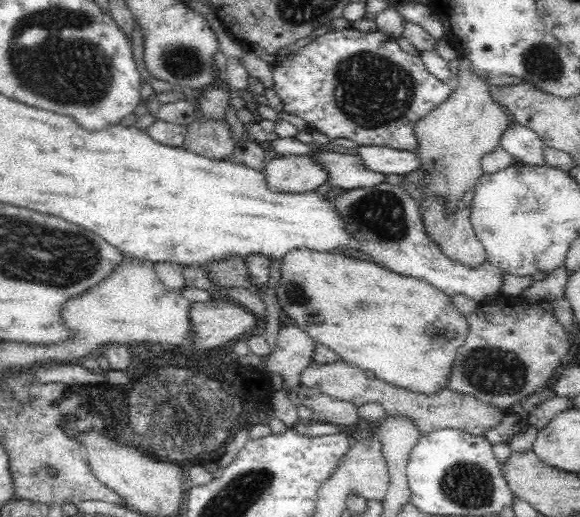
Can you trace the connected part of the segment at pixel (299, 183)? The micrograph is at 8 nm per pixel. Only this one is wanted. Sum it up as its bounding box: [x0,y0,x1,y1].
[262,155,328,193]

